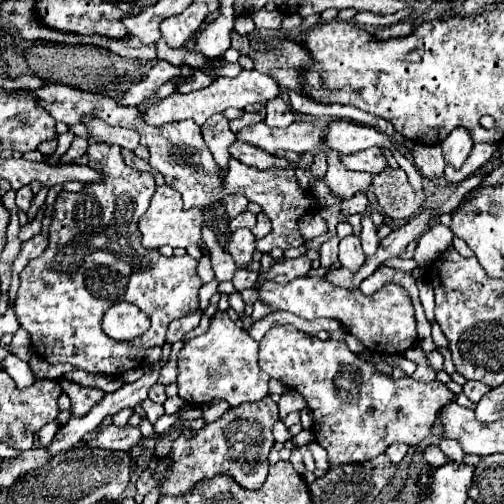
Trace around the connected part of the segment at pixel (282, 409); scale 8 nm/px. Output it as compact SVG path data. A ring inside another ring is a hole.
M287 391L281 395L278 402L279 416L283 420L289 413L301 411L307 407L304 398L297 391Z

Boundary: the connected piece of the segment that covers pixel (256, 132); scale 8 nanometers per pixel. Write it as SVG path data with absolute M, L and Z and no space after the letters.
M262 121L244 127L238 133L238 139L268 153L276 153L278 149L306 153L318 147L318 143L324 139L324 131L312 123L292 123L284 129L272 129Z

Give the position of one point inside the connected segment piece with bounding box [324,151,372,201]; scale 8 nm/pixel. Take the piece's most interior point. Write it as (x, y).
(344, 184)

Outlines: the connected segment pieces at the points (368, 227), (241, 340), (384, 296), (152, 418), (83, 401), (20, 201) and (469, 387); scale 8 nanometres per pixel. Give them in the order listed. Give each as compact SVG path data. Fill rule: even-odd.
M364 217L362 219L362 235L360 235L360 241L362 241L362 249L364 249L364 255L366 257L372 257L372 253L376 253L380 241L376 237L376 227L372 223L370 217Z
M226 313L212 317L210 329L190 339L178 353L178 389L190 405L204 405L212 399L224 399L230 407L246 401L260 401L268 395L268 375L258 367L258 343Z
M298 277L286 285L268 281L258 289L258 297L274 309L290 311L304 319L314 319L314 317L338 319L348 333L358 337L358 341L362 341L366 349L376 353L402 355L418 341L414 305L410 301L410 295L404 287L394 283L384 285L374 295L362 295L360 289L340 289L340 287L332 287L324 279Z
M146 399L146 401L142 403L142 407L144 407L146 417L148 417L150 423L156 423L156 421L164 415L164 407L158 405L158 403L154 403L154 401L150 401L150 399Z
M62 379L60 385L62 385L62 391L64 391L64 393L70 397L70 401L72 401L70 411L72 411L74 417L84 417L84 415L86 415L96 403L100 403L102 397L106 395L106 393L100 391L100 389L82 387L82 385L72 383L72 381L66 381L66 379Z
M29 185L23 186L22 188L16 191L15 202L22 211L28 211L31 201L34 195Z
M466 381L464 383L464 393L466 393L466 397L470 399L470 401L480 401L480 397L484 395L484 393L488 393L490 391L490 387L488 385L484 385L484 383L480 383L480 381Z

